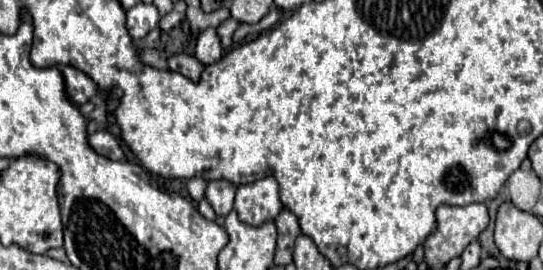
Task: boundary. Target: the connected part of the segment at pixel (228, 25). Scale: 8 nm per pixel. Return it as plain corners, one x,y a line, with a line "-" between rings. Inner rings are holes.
233,17
225,19
219,27
217,27
217,35
219,35
219,41
221,41
221,47
223,49
229,49
231,47
231,37
233,37
233,31
237,29
237,21

